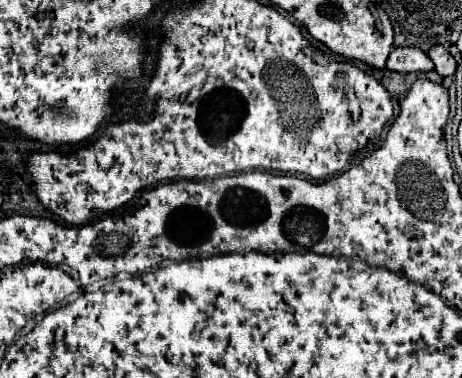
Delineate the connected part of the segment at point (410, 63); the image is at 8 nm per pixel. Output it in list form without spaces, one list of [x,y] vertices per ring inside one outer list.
[[[398,46],[388,58],[388,68],[396,72],[428,72],[434,70],[434,62],[420,48]]]

